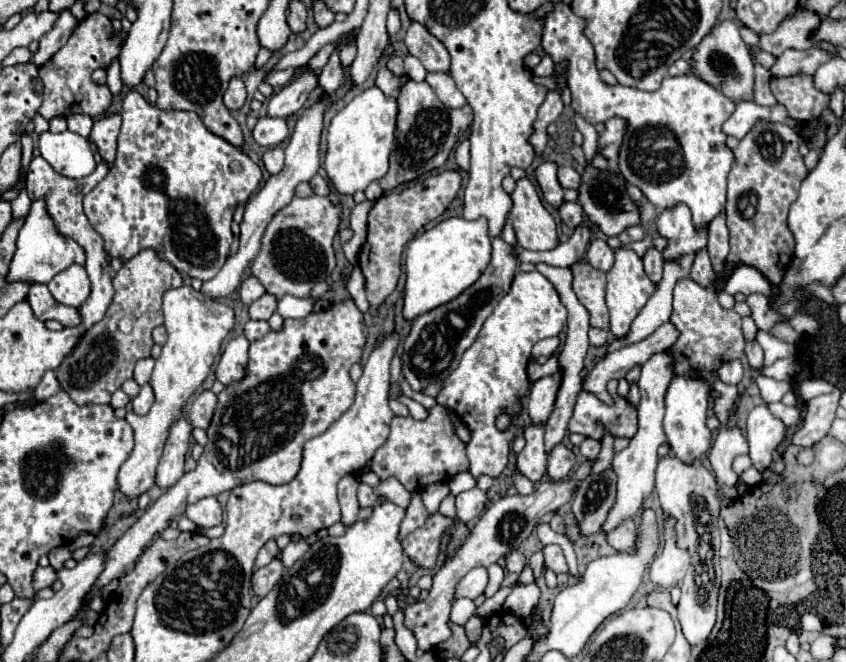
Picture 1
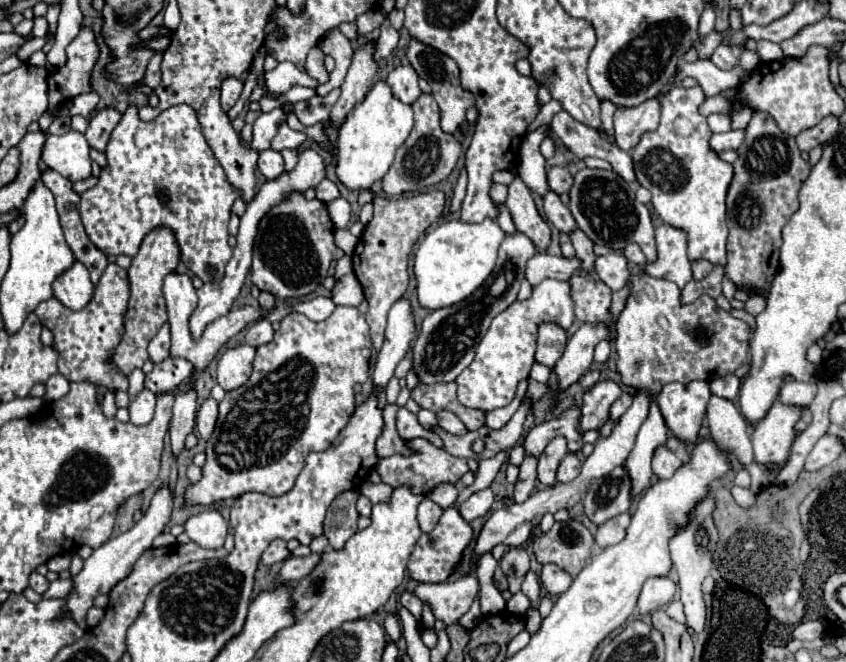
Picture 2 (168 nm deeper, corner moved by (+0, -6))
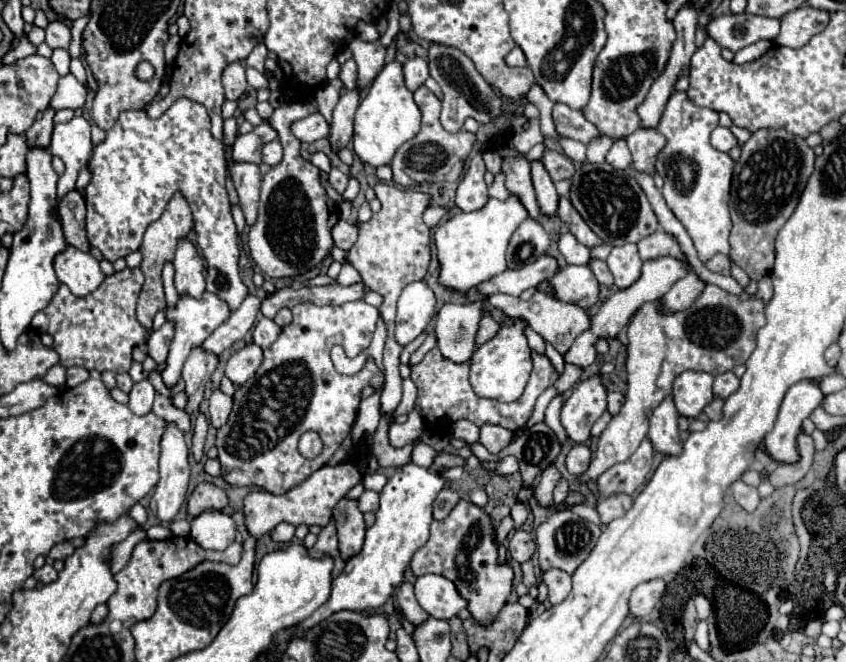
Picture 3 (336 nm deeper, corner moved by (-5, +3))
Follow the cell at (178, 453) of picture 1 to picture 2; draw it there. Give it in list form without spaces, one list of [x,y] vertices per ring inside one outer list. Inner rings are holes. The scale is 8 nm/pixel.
[[[188,388],[188,390],[182,390],[182,392],[174,392],[174,398],[176,398],[176,402],[174,402],[174,410],[172,410],[168,436],[170,436],[172,454],[174,454],[174,458],[178,458],[180,452],[184,450],[186,436],[194,430],[196,392]]]

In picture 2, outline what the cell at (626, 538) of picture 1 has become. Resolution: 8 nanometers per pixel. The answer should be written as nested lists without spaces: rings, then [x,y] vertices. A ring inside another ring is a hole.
[[[626,512],[626,514],[620,514],[620,516],[604,522],[602,526],[598,526],[598,532],[596,532],[598,548],[608,548],[608,546],[614,546],[616,542],[620,542],[626,534],[628,522],[630,522],[630,514]]]

